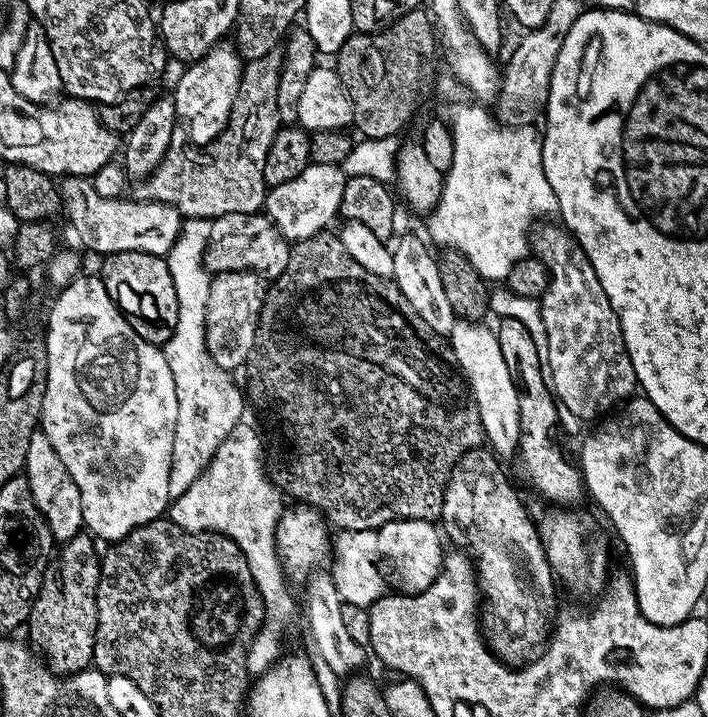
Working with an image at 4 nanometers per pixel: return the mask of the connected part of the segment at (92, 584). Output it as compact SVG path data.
M88 534L63 541L61 548L64 549L61 552L59 549L58 559L44 576L40 593L28 616L26 632L32 635L31 643L38 649L44 663L57 674L83 672L92 664L96 641L96 595L102 559L101 553L96 553L95 543L97 541Z

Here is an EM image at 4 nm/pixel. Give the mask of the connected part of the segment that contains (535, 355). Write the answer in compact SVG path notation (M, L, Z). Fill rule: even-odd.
M500 320L498 335L500 338L500 349L502 358L506 358L506 366L512 375L512 381L516 383L518 390L518 418L520 419L520 446L518 449L518 461L524 467L524 472L528 475L528 480L545 496L548 500L553 500L556 506L572 506L576 499L585 495L584 478L580 474L580 469L575 463L572 464L564 457L562 449L556 445L556 408L558 401L546 379L545 369L542 367L542 352L538 347L538 341L530 338L530 330L522 326L522 322L513 320Z

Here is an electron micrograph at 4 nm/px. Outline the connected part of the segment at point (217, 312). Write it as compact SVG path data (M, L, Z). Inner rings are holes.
M217 272L212 276L206 346L219 368L236 370L251 357L265 291L266 284L259 272Z

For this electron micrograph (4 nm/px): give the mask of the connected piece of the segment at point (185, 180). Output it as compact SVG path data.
M279 51L266 54L257 60L250 60L245 63L244 73L240 79L240 89L236 95L236 101L232 107L232 113L228 119L228 125L224 127L224 133L218 139L203 146L189 146L187 143L180 144L180 142L173 142L168 147L167 154L164 155L163 162L152 172L152 175L143 181L144 187L143 195L150 200L157 200L163 204L174 206L180 211L181 217L190 220L215 220L218 216L225 216L226 214L242 214L243 212L260 212L266 204L266 185L264 182L264 167L266 166L266 150L270 150L270 142L274 142L274 134L276 129L281 127L282 121L278 114L278 78L280 77L280 66L282 63L282 56Z

